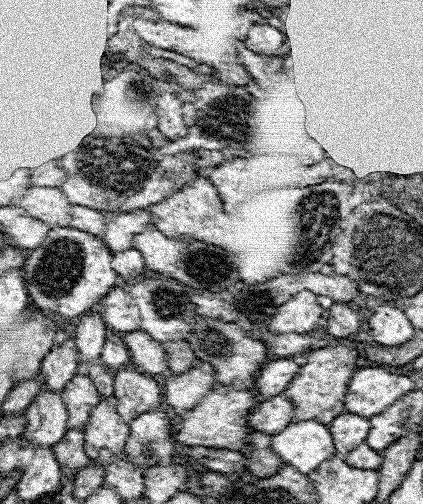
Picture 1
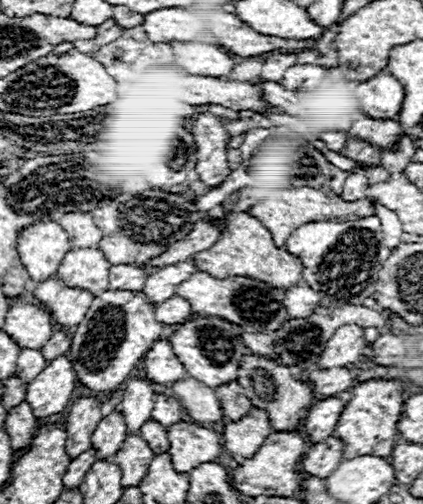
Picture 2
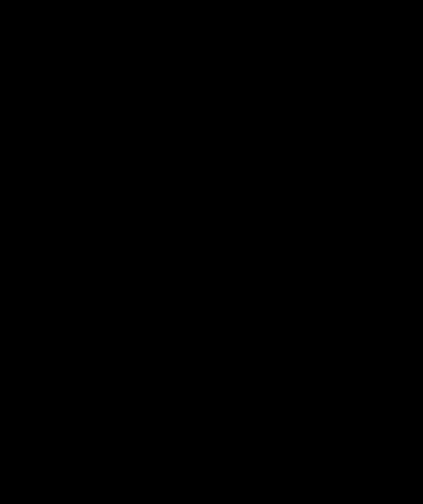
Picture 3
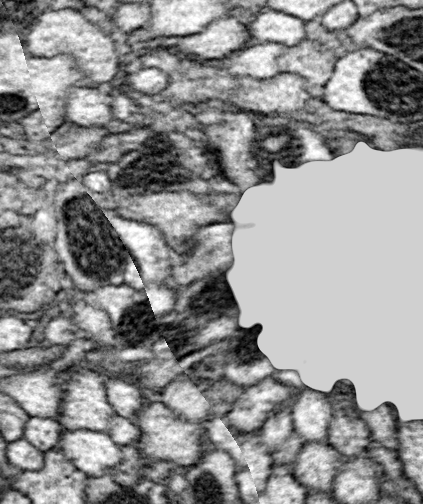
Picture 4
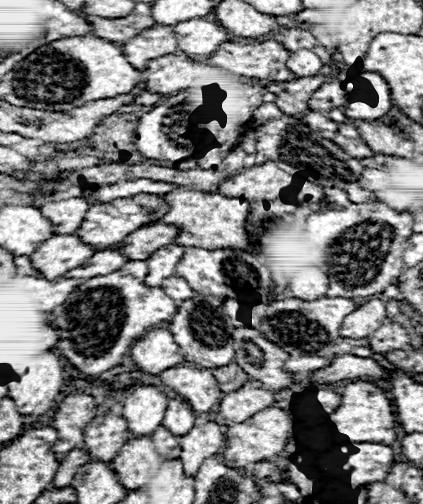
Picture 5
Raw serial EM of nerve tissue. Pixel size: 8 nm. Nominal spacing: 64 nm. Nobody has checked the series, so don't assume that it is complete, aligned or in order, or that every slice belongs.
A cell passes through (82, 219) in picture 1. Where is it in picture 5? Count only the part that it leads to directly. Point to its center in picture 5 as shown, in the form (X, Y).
(105, 262)

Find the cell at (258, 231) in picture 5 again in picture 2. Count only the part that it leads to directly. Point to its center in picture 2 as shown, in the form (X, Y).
(284, 210)

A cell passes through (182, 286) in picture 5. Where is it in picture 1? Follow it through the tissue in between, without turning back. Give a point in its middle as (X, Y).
(131, 266)

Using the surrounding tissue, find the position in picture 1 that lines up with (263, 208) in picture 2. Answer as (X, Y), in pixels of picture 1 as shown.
(215, 172)

